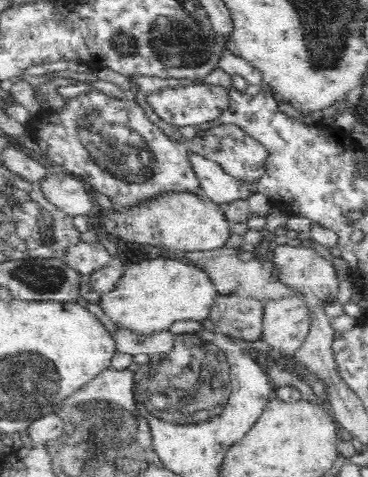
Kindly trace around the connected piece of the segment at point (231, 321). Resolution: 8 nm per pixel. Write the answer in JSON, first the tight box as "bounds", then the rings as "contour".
{"bounds":[209,293,264,340],"contour":[[[236,293],[230,297],[218,295],[209,319],[222,333],[244,339],[262,340],[264,333],[264,301]]]}

